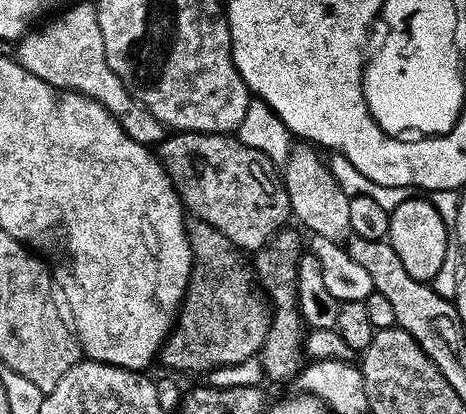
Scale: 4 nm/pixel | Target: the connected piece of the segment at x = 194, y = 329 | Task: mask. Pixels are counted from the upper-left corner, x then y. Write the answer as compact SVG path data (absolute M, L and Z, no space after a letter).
M191 220L187 223L187 239L191 241L191 279L187 285L187 296L179 308L177 324L172 326L157 358L171 370L202 375L219 366L237 365L247 358L256 357L269 332L272 311L268 299L257 285L256 272L248 255L234 246L225 232L217 232L217 228L208 222Z

